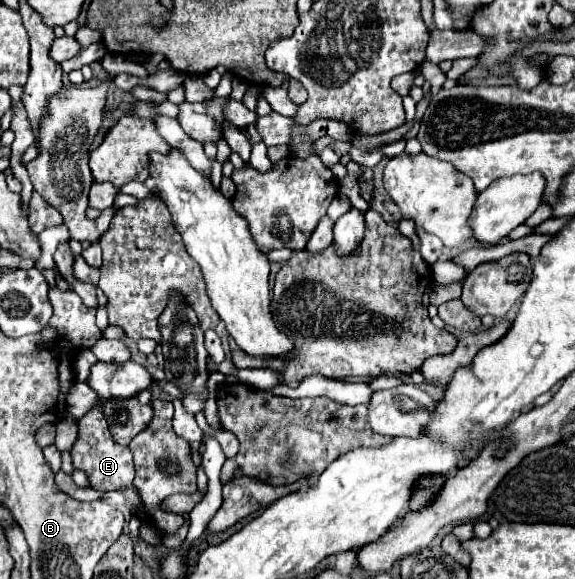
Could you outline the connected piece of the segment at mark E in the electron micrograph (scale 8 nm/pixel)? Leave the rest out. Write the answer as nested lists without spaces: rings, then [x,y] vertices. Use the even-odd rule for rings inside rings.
[[[91,409],[81,421],[79,421],[79,439],[73,445],[73,465],[75,469],[81,469],[89,477],[89,487],[97,491],[117,491],[121,487],[131,487],[135,469],[133,469],[133,455],[127,447],[115,443],[109,435],[105,417],[101,415],[101,409]]]

